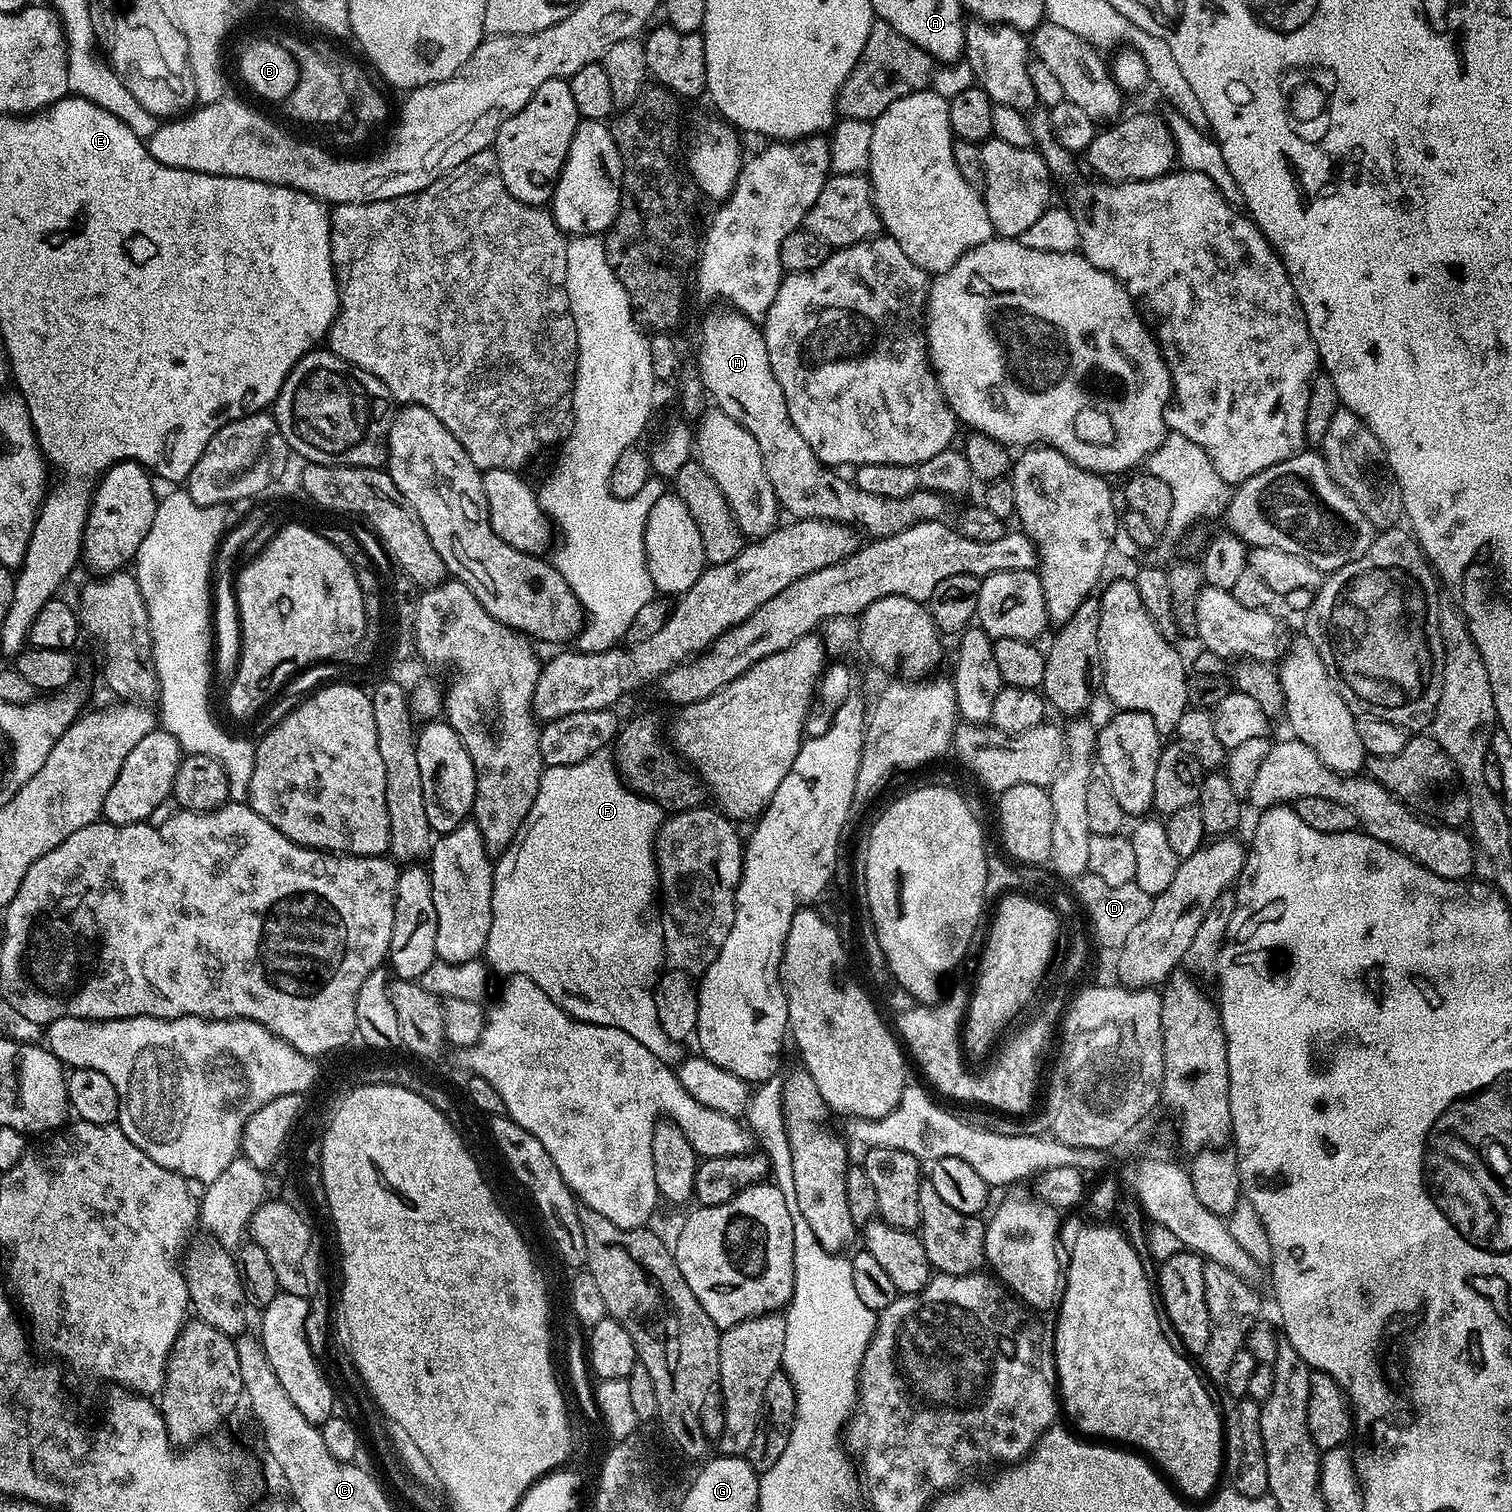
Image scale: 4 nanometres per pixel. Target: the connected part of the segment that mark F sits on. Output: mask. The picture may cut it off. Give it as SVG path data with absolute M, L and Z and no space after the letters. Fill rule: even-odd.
M607 751L595 752L590 758L570 766L545 767L538 786L538 794L534 798L534 806L530 806L530 814L526 814L522 822L518 839L505 852L499 853L492 869L492 917L490 934L486 938L482 956L495 971L497 968L500 972L512 972L508 974L513 977L534 981L563 1012L569 1012L576 1020L626 1030L626 1034L630 1034L630 1038L638 1038L638 1042L642 1042L642 1046L646 1046L646 1050L650 1050L654 1058L658 1058L663 1064L676 1066L682 1059L681 1045L672 1041L666 1030L662 1030L660 1023L654 1019L656 1014L654 985L666 964L654 845L656 831L660 829L665 819L665 813L656 801L640 796L622 783L620 773L616 771L614 761Z

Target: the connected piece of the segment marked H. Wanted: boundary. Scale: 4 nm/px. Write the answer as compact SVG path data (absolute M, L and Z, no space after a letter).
M735 310L712 312L704 320L704 334L696 352L698 379L710 400L722 414L734 418L750 430L758 450L762 450L762 463L766 465L766 478L774 486L776 503L798 520L836 520L865 528L869 537L894 536L923 520L938 520L945 514L945 497L936 490L915 492L904 500L871 496L860 491L851 479L843 480L839 471L823 464L810 450L806 438L790 422L786 394L774 378L770 354L766 354L766 338L761 325Z

